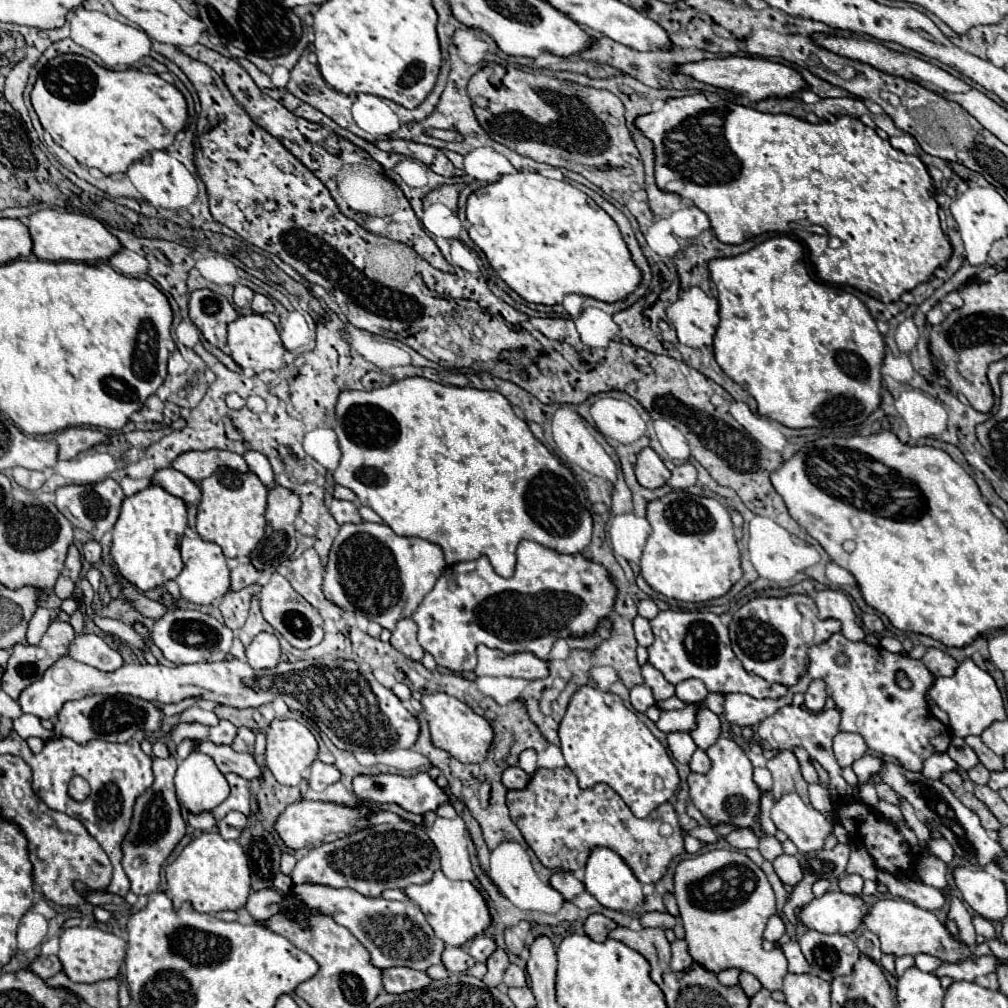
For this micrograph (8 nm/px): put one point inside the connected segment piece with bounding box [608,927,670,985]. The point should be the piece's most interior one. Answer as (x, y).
(652, 943)

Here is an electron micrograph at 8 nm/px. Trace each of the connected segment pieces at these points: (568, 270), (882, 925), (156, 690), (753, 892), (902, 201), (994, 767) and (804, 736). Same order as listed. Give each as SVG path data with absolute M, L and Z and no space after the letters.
M540 173L502 175L500 181L490 183L468 197L466 217L470 221L470 237L484 251L492 269L528 303L558 305L570 293L616 303L634 293L642 281L642 271L634 265L614 219L608 219L586 193L566 181L546 179Z
M878 899L874 905L870 905L868 913L862 919L862 925L880 939L882 953L892 953L896 957L928 953L942 961L962 961L970 957L970 947L952 937L932 911L926 911L904 899Z
M60 657L40 681L26 687L18 703L24 713L36 715L38 719L52 719L58 715L62 705L70 699L82 699L96 693L124 693L142 697L156 703L178 703L186 697L202 697L228 707L260 707L278 697L284 697L292 711L300 711L312 719L320 731L344 751L386 751L386 749L408 749L418 737L416 717L402 705L402 701L384 685L376 681L370 671L364 675L354 663L348 669L334 659L302 659L296 663L278 663L274 669L256 671L244 661L222 661L222 663L194 663L194 665L124 665L114 673L102 673L94 667L74 661L72 657Z
M712 849L702 855L694 855L690 859L682 859L676 865L674 873L674 897L678 901L680 917L686 929L688 951L696 963L700 963L704 969L716 975L730 967L752 973L768 991L782 987L782 979L788 973L786 957L780 949L766 951L762 947L764 927L768 919L776 915L776 899L764 871L752 859L748 859L744 853L736 849Z
M694 93L694 95L684 95L684 97L670 97L664 101L664 107L660 111L652 111L646 115L640 115L634 119L634 125L652 141L654 145L654 155L656 155L656 165L654 165L654 175L656 175L656 185L662 191L678 193L680 197L690 199L700 211L704 211L712 223L714 235L728 245L738 245L748 239L748 235L760 235L760 233L794 233L800 241L804 241L810 249L810 261L814 263L816 275L834 285L850 285L860 289L862 293L870 293L882 303L898 301L904 291L912 291L916 285L928 281L928 277L938 269L942 263L946 263L952 255L952 247L940 229L940 219L938 219L938 203L934 197L934 187L932 179L928 175L928 169L916 155L906 155L898 149L894 149L886 139L880 139L874 129L864 127L860 119L854 117L836 117L834 121L820 121L820 123L808 123L804 119L796 119L792 115L770 115L770 113L760 113L756 109L728 103L724 99L718 101L708 101L704 93Z
M970 735L970 737L966 737L964 741L976 751L980 763L982 763L986 769L990 769L990 771L1004 771L1004 769L1006 769L1006 767L1004 767L1004 759L998 757L996 753L992 753L992 751L980 741L980 737Z
M786 705L780 711L776 711L772 717L764 719L758 727L760 739L764 739L772 749L790 749L790 747L804 747L812 759L816 759L830 775L830 793L834 801L848 801L852 795L852 787L842 779L842 769L834 759L832 751L832 739L838 733L840 725L840 713L836 709L824 709L820 713L796 707L796 705Z

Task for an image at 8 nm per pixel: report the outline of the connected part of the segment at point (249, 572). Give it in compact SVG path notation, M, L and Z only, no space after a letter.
M240 563L236 569L232 569L230 573L230 591L240 591L248 585L254 585L260 577L260 571L254 569L252 563Z

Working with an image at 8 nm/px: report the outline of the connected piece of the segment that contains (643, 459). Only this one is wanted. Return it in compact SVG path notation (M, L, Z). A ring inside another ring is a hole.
M646 447L638 453L638 461L636 461L634 469L636 469L638 483L646 489L658 489L670 479L668 467L650 447Z

